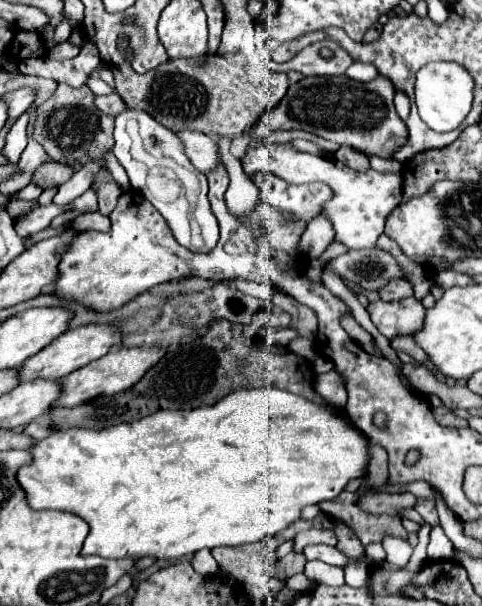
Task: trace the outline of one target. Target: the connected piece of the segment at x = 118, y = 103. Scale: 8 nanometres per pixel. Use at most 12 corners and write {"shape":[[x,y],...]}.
{"shape":[[119,95],[97,97],[95,105],[109,117],[127,109]]}

